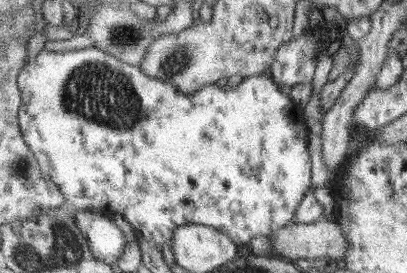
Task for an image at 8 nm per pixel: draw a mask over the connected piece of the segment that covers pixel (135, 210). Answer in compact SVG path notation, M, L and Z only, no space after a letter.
M87 47L60 52L43 49L22 68L18 78L18 86L24 98L20 112L20 125L24 132L25 141L31 151L37 155L43 173L48 174L57 183L57 187L61 189L61 193L67 199L67 204L74 211L87 210L87 174L89 174L91 194L97 194L97 190L101 190L101 194L105 192L105 196L107 196L109 208L106 212L120 212L136 227L141 237L151 240L151 243L155 243L161 250L163 245L172 242L176 228L188 224L199 223L215 227L227 234L237 244L249 243L251 238L259 236L269 237L281 227L294 224L293 217L295 217L297 207L312 190L310 133L305 123L304 105L294 102L287 94L283 94L271 75L245 77L235 88L231 88L227 84L221 87L211 83L191 94L184 94L169 81L143 74L139 66L127 64L117 56L103 52L96 47Z

